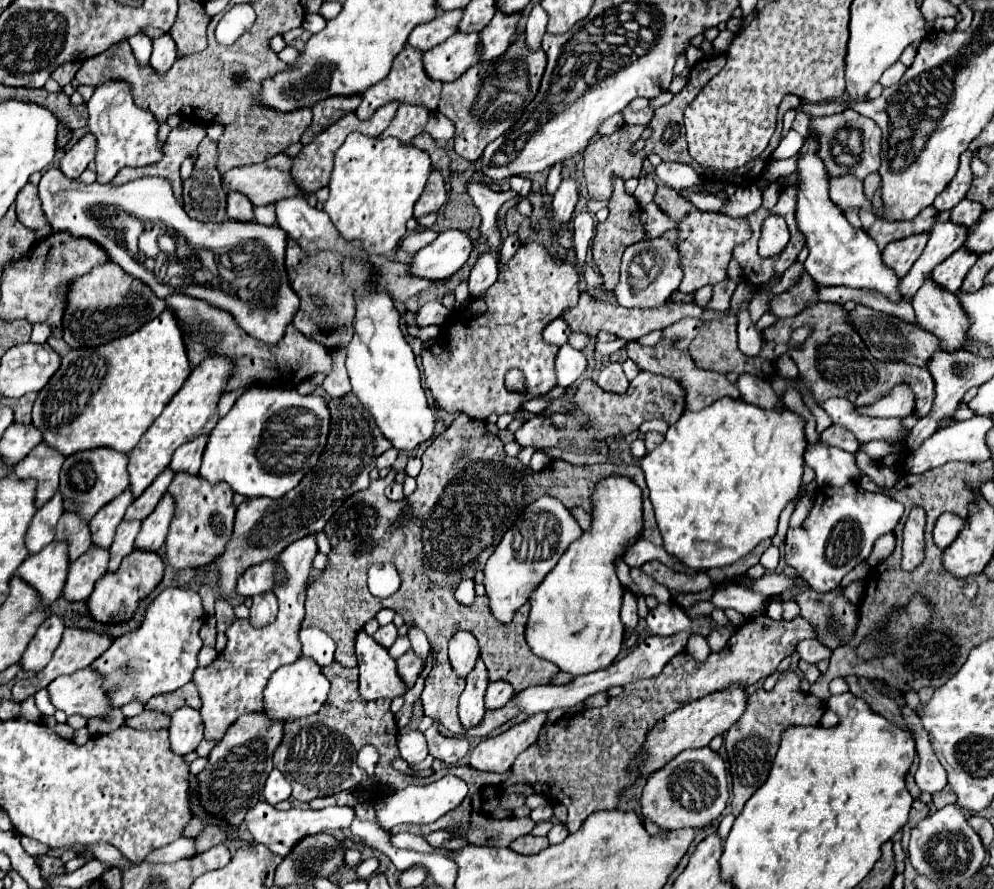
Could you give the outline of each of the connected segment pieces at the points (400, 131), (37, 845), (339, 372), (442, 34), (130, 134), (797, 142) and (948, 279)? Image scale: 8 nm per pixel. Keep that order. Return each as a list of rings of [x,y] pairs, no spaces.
[[[400,104],[394,120],[390,126],[380,134],[380,138],[394,136],[398,138],[404,146],[412,142],[414,136],[422,134],[426,122],[428,122],[428,110],[424,106],[412,106],[412,104]]]
[[[24,836],[22,838],[22,848],[30,854],[30,856],[38,856],[38,854],[46,854],[50,848],[48,846],[44,846],[42,842],[36,842],[36,840],[32,840],[32,838],[28,838],[28,836]]]
[[[332,350],[332,360],[334,360],[334,368],[332,372],[324,378],[322,382],[322,388],[326,390],[326,394],[330,398],[340,398],[344,394],[348,394],[352,388],[350,388],[350,382],[348,382],[348,374],[346,374],[346,350]]]
[[[452,10],[452,12],[442,12],[436,16],[436,20],[430,20],[426,24],[420,24],[412,30],[412,34],[408,36],[408,46],[416,48],[416,50],[430,50],[438,44],[442,44],[444,40],[448,40],[460,22],[462,10]]]
[[[120,80],[104,82],[88,100],[88,130],[96,138],[96,172],[98,184],[108,184],[126,166],[140,168],[156,164],[162,158],[162,142],[158,140],[158,122],[152,112],[138,108],[132,100],[128,84]]]
[[[790,130],[788,132],[788,136],[778,144],[778,148],[774,150],[774,158],[778,160],[778,158],[792,158],[800,148],[802,148],[802,144],[804,144],[804,138],[798,134],[798,132],[794,132],[794,130]]]
[[[960,248],[958,252],[954,252],[952,256],[948,256],[942,264],[938,264],[932,272],[932,280],[948,290],[948,292],[956,292],[962,286],[964,276],[968,274],[968,270],[974,266],[974,262],[978,260],[976,254],[970,254],[968,250]]]

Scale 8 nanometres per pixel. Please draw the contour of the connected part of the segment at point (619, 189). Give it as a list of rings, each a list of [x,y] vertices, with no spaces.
[[[614,178],[614,192],[612,192],[612,198],[608,200],[608,210],[610,210],[608,218],[596,226],[596,236],[592,238],[592,258],[598,266],[598,272],[604,278],[604,288],[614,290],[614,284],[618,284],[620,258],[622,258],[624,250],[636,242],[648,240],[648,234],[646,234],[642,220],[640,220],[642,208],[634,200],[634,196],[624,192],[624,180],[622,178]]]

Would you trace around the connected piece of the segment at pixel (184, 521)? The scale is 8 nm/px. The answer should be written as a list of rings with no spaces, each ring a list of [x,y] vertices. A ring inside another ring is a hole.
[[[176,474],[170,488],[170,496],[174,498],[174,518],[170,522],[170,530],[166,536],[166,558],[174,570],[184,568],[200,568],[214,562],[232,538],[234,528],[234,512],[232,506],[232,490],[226,484],[212,486],[200,476]]]

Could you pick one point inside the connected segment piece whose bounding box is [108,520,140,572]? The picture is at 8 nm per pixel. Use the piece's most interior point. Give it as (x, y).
(126, 533)

